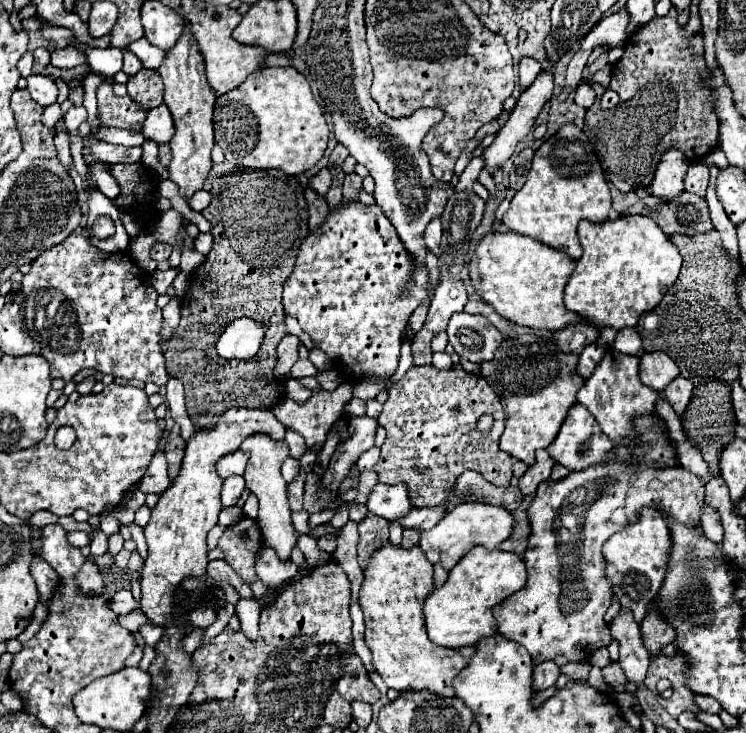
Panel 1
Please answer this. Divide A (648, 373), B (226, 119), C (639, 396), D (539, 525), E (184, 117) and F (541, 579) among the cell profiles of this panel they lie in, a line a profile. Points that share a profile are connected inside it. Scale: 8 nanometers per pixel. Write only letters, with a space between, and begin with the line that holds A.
A
B
C
D F
E

